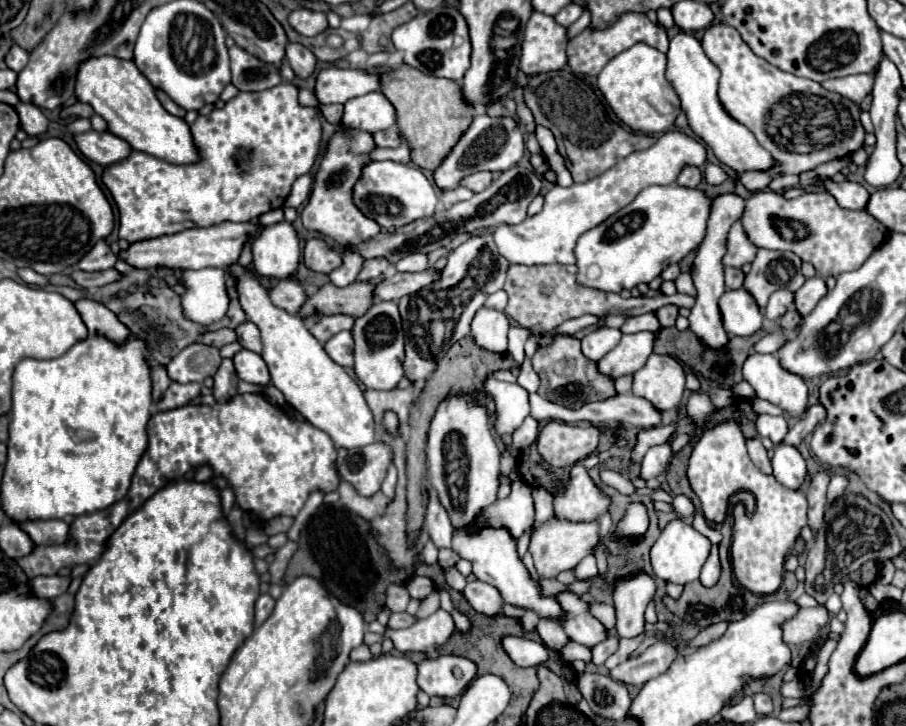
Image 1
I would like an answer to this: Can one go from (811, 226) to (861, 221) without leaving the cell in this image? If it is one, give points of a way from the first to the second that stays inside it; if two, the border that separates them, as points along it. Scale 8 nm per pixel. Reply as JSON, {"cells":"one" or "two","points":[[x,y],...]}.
{"cells":"one","points":[[836,225]]}

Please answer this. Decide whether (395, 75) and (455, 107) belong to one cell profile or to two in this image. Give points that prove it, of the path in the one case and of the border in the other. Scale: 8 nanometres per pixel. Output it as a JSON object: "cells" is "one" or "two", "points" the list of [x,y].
{"cells":"one","points":[[428,90]]}

